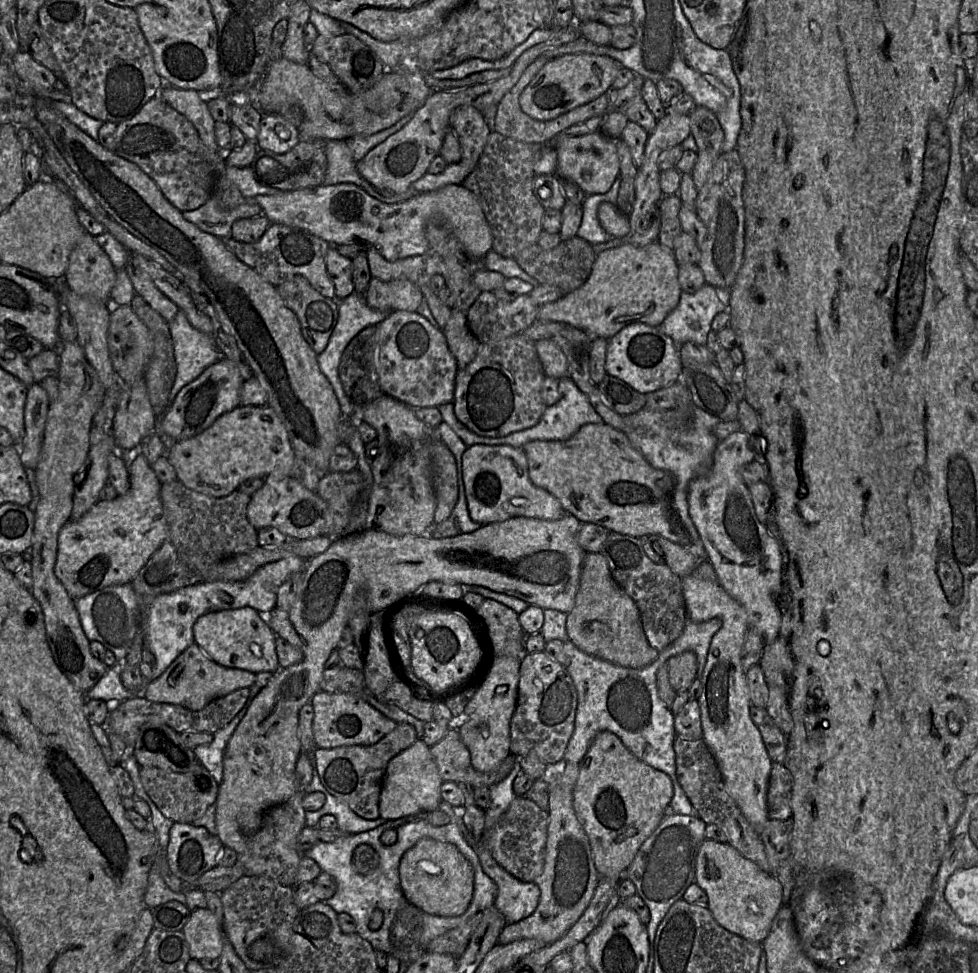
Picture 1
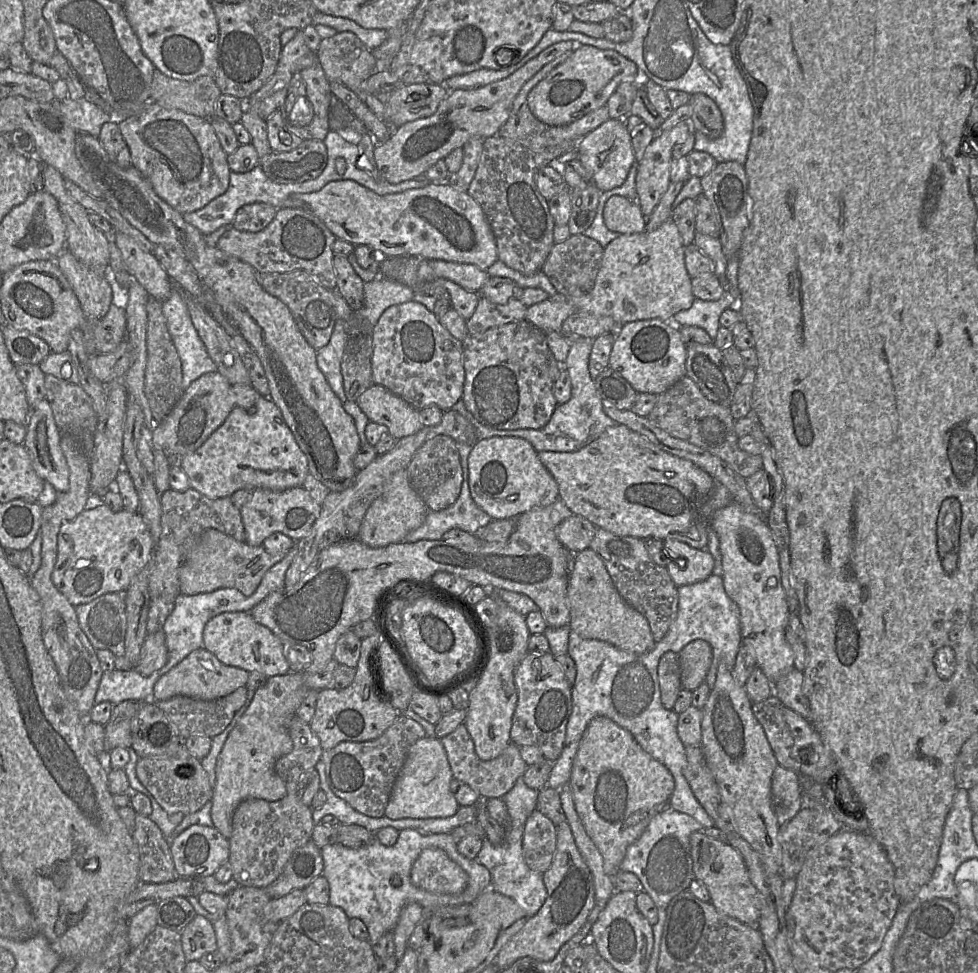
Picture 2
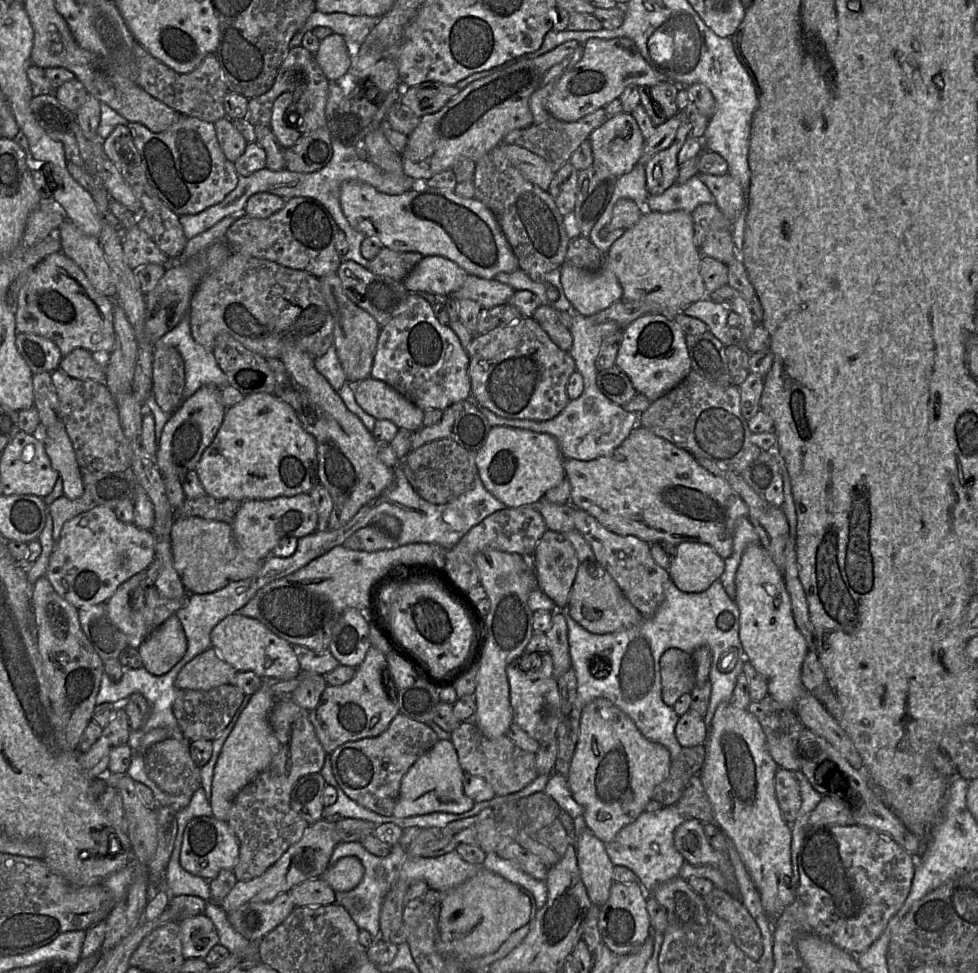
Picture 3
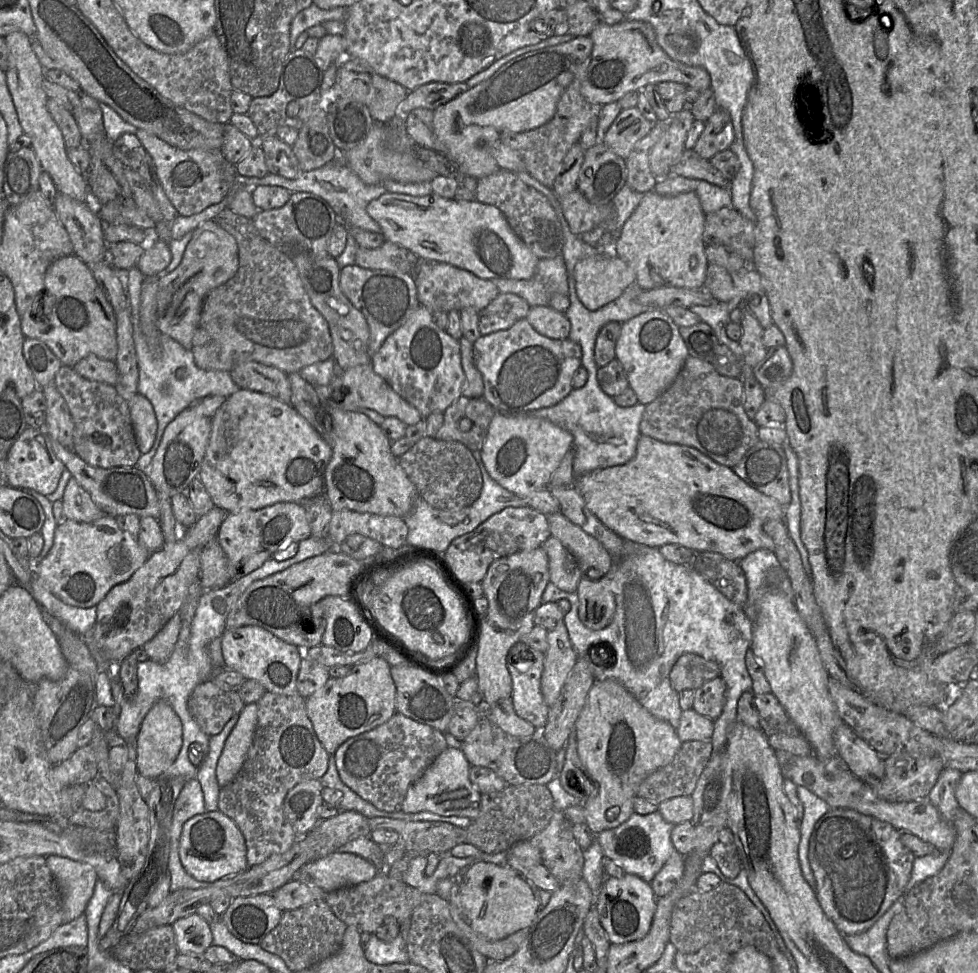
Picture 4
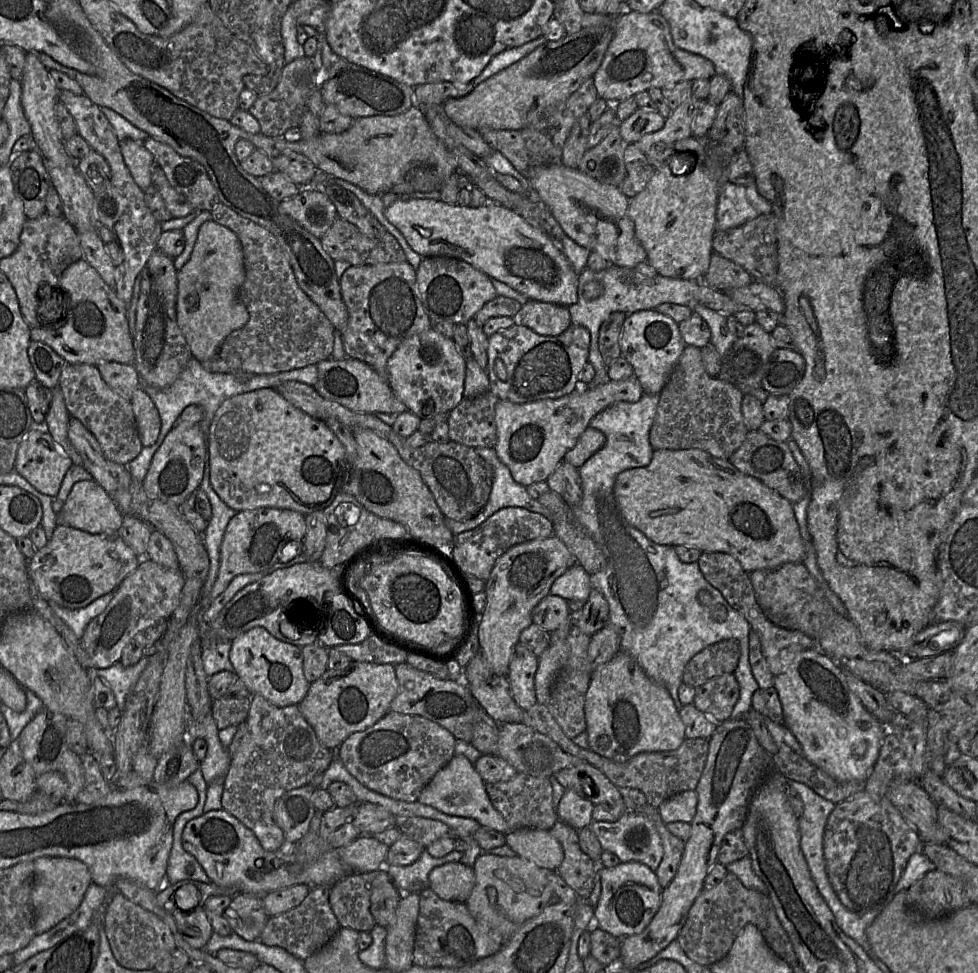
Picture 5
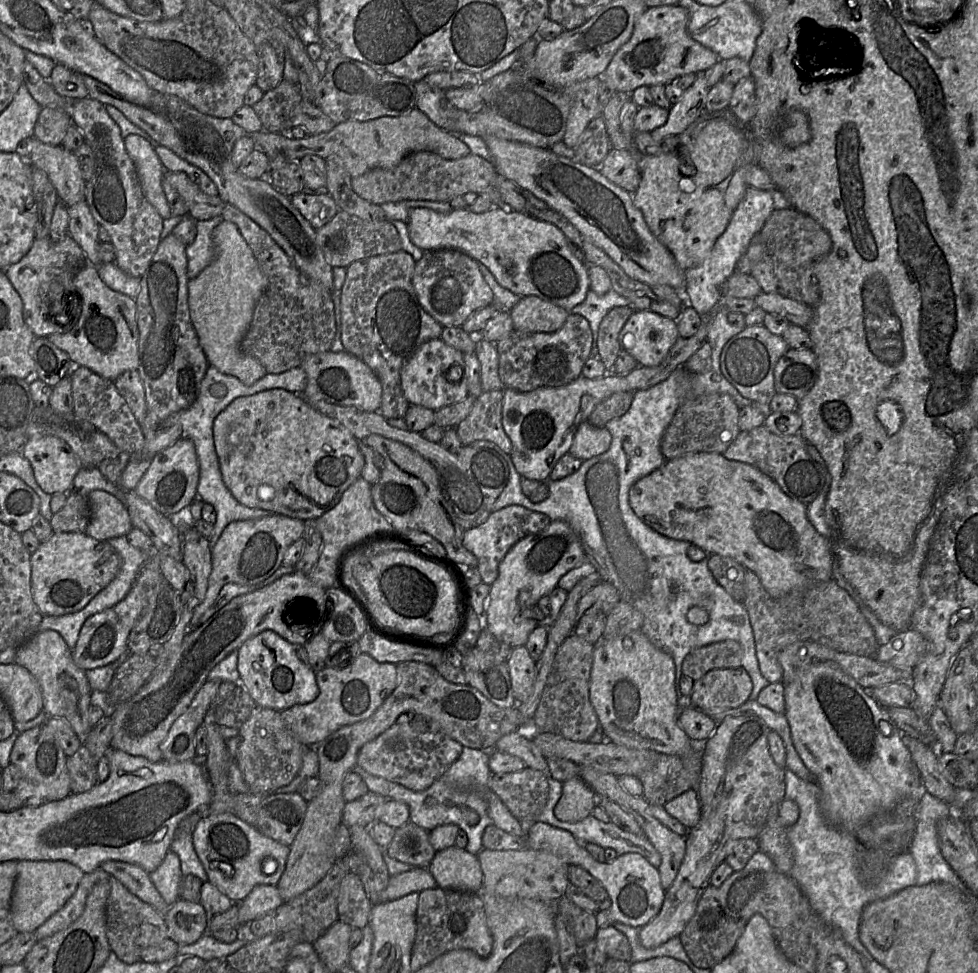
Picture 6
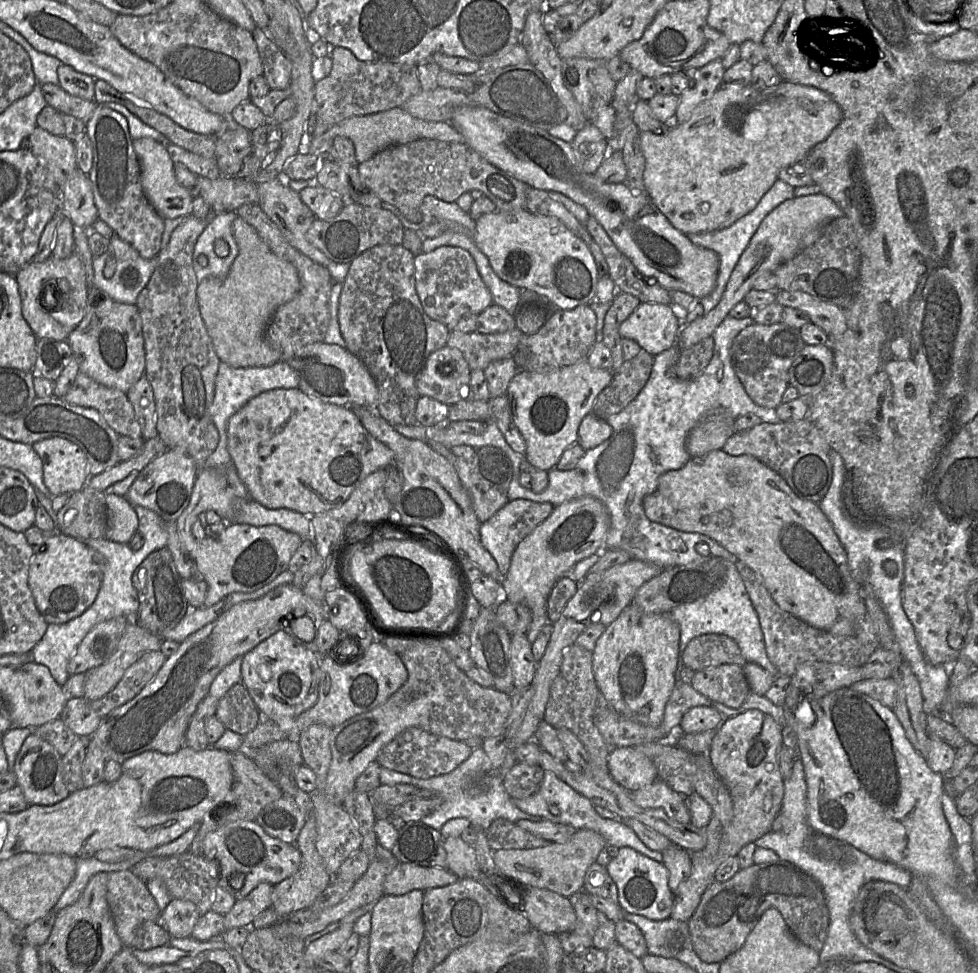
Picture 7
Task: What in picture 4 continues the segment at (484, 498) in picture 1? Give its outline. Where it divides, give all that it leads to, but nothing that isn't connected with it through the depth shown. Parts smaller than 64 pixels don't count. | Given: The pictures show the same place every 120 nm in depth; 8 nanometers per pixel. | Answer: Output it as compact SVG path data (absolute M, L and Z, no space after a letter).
M495 413L490 423L481 457L489 475L503 488L528 499L535 491L549 487L549 482L569 450L574 437L547 419L526 415Z

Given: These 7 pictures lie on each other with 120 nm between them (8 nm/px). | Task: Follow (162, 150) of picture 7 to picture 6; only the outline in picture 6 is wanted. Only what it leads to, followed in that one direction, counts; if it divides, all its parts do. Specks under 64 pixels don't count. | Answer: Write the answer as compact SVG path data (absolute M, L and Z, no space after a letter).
M130 134L124 138L125 149L133 161L139 183L146 199L164 219L172 217L170 206L163 191L166 171L152 146L140 135Z

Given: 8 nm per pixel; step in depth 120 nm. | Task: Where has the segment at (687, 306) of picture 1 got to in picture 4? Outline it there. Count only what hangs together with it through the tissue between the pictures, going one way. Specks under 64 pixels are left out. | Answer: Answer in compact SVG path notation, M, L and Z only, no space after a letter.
M716 301L711 306L692 306L689 310L708 324L715 332L719 343L727 346L742 362L743 351L739 342L731 340L726 334L726 327L730 322L727 303Z

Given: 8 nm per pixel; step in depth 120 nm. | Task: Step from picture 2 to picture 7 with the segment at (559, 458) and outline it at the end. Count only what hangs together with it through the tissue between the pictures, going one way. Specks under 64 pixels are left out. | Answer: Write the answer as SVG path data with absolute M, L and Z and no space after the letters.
M721 449L711 451L701 457L691 458L682 468L665 472L659 477L656 489L644 497L643 508L646 516L652 522L683 532L704 534L719 543L728 552L734 555L738 562L746 564L760 576L771 597L782 610L803 620L814 628L837 636L852 636L859 622L867 613L860 586L848 567L845 549L835 533L831 522L822 512L818 503L799 498L778 473L753 456L732 456Z

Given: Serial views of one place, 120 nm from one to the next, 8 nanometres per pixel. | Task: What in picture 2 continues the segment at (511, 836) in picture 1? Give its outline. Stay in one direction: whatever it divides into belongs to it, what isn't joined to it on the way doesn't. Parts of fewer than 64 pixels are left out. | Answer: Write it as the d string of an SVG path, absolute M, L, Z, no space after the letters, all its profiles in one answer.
M535 809L526 820L522 837L523 857L527 866L544 874L551 866L556 845L556 825Z

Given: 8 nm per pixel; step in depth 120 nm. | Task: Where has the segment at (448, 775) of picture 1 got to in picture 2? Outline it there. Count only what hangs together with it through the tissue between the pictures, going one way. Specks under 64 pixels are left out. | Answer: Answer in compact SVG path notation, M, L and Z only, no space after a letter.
M460 724L452 733L440 740L446 751L454 779L469 785L482 799L503 798L528 768L520 755L519 747L512 742L495 759L481 760L475 752L474 742L465 724Z

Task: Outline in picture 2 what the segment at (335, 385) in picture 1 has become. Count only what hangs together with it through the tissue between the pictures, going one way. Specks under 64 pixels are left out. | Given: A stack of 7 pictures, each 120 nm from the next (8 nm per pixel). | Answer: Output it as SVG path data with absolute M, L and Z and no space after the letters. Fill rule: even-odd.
M354 251L347 257L355 272L364 281L363 305L356 312L367 320L372 333L385 310L413 300L415 293L402 283L379 276L377 263L369 269L364 269L358 264ZM337 318L328 344L317 350L316 356L318 368L342 403L347 398L343 387L341 360L349 338L349 335L345 331L344 321Z

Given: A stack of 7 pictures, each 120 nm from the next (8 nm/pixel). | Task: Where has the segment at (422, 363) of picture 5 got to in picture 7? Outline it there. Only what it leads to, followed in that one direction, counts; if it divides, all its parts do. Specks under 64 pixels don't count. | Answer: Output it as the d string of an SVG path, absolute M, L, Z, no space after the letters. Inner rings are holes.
M447 345L432 352L415 385L420 396L453 405L471 398L471 372L462 352ZM458 370L462 384L451 378L451 371Z

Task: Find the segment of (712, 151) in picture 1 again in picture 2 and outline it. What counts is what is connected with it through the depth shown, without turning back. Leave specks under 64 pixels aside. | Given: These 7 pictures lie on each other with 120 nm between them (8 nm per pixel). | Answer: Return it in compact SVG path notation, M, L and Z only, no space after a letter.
M703 93L691 94L688 103L692 107L692 132L699 131L708 139L719 138L723 133L724 124L717 104Z

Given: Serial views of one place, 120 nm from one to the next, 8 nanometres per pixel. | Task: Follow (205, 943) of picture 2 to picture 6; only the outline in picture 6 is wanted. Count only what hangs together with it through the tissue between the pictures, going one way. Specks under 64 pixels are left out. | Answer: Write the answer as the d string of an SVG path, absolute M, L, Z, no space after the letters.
M178 899L164 917L168 937L179 945L193 944L208 933L210 918L200 902Z

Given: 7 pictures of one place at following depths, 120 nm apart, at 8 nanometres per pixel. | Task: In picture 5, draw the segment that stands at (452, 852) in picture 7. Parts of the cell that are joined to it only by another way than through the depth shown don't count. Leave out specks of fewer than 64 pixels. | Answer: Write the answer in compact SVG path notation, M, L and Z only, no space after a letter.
M449 862L432 869L429 882L429 888L443 900L465 902L475 885L475 873L462 862Z

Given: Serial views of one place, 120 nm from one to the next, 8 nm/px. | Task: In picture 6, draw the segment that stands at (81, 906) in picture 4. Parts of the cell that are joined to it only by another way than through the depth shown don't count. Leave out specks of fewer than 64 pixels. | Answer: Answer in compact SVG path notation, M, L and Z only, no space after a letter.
M20 860L15 881L10 916L18 932L35 932L49 917L60 910L75 893L84 872L68 861Z

